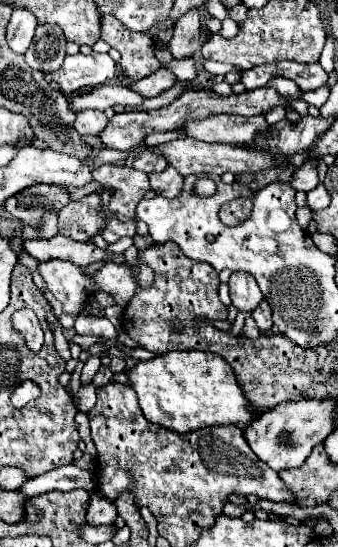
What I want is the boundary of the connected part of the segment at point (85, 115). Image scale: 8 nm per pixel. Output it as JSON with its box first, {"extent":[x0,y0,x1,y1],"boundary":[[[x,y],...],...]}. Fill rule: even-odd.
{"extent":[73,109,109,135],"boundary":[[[85,109],[81,113],[77,113],[77,119],[73,123],[73,127],[81,133],[81,135],[99,135],[101,129],[105,129],[105,125],[109,123],[107,115],[103,111],[97,109]]]}

